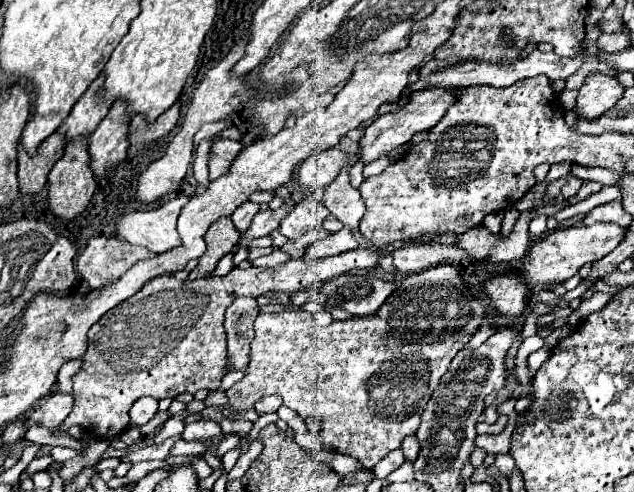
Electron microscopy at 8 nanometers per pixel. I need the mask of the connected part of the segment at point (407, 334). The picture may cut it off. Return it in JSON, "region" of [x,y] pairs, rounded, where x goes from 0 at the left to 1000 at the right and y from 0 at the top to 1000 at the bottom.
{"region":[[[697,537],[647,557],[628,573],[628,585],[587,646],[527,650],[521,663],[495,671],[495,679],[476,683],[476,650],[473,642],[464,646],[464,634],[410,638],[401,654],[404,687],[397,691],[397,732],[385,768],[356,793],[360,817],[353,825],[328,825],[312,841],[322,854],[350,858],[363,854],[360,841],[391,837],[410,809],[438,801],[445,805],[448,825],[467,833],[476,850],[502,850],[508,858],[508,902],[558,927],[577,951],[590,951],[615,915],[631,911],[634,890],[656,882],[672,817],[713,728],[760,659],[763,634],[767,626],[744,606],[719,541]]]}

